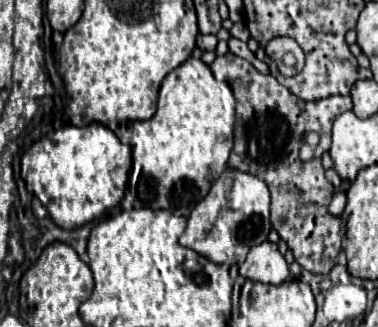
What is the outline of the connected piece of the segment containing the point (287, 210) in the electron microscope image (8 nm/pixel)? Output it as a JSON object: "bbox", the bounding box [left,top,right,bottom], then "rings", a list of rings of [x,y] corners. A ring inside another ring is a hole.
{"bbox":[211,53,353,275],"rings":[[[231,53],[217,57],[211,65],[217,81],[227,83],[237,99],[235,139],[229,167],[237,171],[261,171],[271,191],[271,225],[295,255],[295,261],[315,275],[327,275],[341,251],[341,219],[327,213],[333,185],[321,167],[321,155],[331,147],[331,125],[339,113],[353,107],[351,97],[335,95],[323,101],[301,101],[273,75],[261,75],[247,59]],[[315,131],[321,141],[315,147],[313,165],[299,159],[299,147],[305,133]]]}

